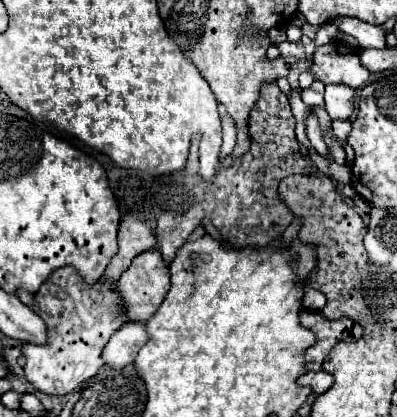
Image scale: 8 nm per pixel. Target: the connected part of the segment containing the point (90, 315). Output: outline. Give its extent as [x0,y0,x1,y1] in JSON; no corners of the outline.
[22,266,124,396]

